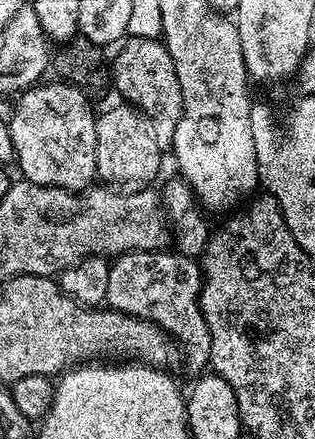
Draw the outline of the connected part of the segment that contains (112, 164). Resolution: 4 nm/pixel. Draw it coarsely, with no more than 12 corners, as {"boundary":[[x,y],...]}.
{"boundary":[[119,102],[98,113],[97,176],[138,190],[163,156],[156,125]]}

